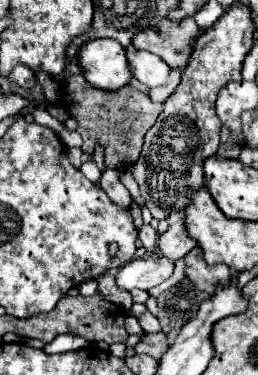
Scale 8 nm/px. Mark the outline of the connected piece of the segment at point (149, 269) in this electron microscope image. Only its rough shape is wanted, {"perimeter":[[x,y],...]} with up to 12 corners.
{"perimeter":[[134,258],[118,270],[124,290],[148,290],[168,280],[174,262]]}

